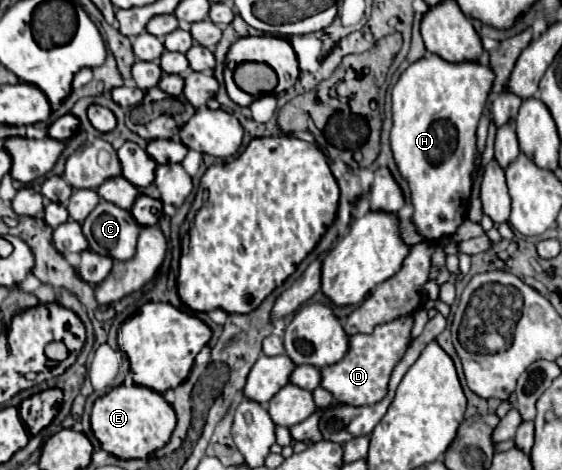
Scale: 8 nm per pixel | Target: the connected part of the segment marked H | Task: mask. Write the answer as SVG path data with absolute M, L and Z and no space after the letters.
M427 53L425 59L409 65L393 87L393 127L389 147L399 173L409 183L413 203L413 225L419 235L431 243L451 237L467 217L471 195L471 173L477 159L477 123L483 113L487 95L493 85L493 71L481 63L447 63L441 57Z

